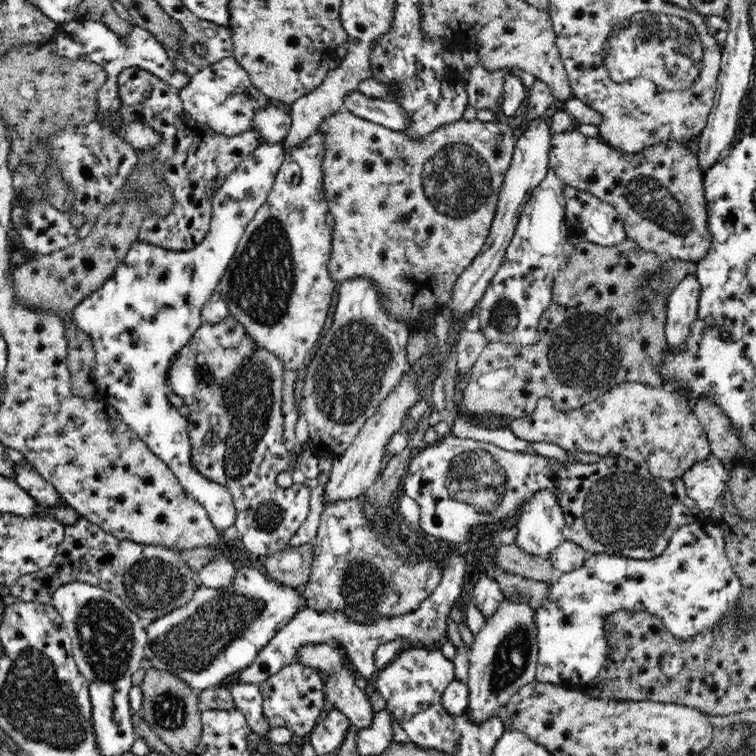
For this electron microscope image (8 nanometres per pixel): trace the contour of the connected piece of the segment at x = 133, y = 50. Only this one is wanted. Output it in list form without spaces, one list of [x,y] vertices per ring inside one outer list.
[[[78,17],[59,26],[52,36],[50,43],[56,56],[61,56],[72,61],[88,60],[104,68],[107,74],[107,80],[98,91],[95,114],[96,119],[100,119],[101,116],[105,120],[105,124],[108,124],[108,117],[104,117],[104,114],[110,114],[111,111],[120,108],[118,74],[124,68],[130,68],[130,66],[143,68],[150,72],[150,74],[157,76],[160,80],[163,80],[166,84],[169,84],[176,92],[179,92],[182,88],[186,88],[186,84],[190,82],[190,75],[184,73],[184,71],[176,71],[174,69],[174,61],[168,55],[169,51],[158,42],[155,35],[138,25],[134,25],[132,32],[128,36],[118,36],[102,21]]]

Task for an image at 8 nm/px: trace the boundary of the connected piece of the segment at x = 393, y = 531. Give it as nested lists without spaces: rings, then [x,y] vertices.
[[[362,494],[352,500],[325,504],[315,536],[312,572],[301,588],[306,608],[320,612],[338,610],[355,622],[372,624],[380,618],[414,612],[434,592],[443,571],[425,555],[417,556],[412,552],[406,558],[408,562],[399,558],[379,536],[386,531],[390,537],[404,539],[400,534],[402,517],[394,507],[377,506],[380,515],[384,515],[384,530],[375,530],[361,509],[364,503],[368,501]]]

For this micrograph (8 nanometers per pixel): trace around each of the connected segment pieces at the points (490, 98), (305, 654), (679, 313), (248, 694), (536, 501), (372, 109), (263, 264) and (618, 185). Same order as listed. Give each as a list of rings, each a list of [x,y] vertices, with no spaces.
[[[477,60],[475,67],[467,69],[470,76],[460,88],[467,92],[469,105],[476,110],[482,110],[482,108],[492,109],[498,105],[498,100],[500,100],[503,93],[503,80],[506,73],[516,73],[522,79],[524,87],[528,89],[534,86],[537,79],[529,72],[524,72],[513,66],[488,72],[479,60]]]
[[[318,642],[318,644],[306,644],[300,646],[300,650],[294,656],[296,661],[304,663],[306,667],[314,667],[320,669],[320,673],[324,676],[324,692],[326,693],[326,700],[329,706],[336,707],[340,712],[343,712],[349,720],[350,726],[356,729],[368,728],[372,726],[374,718],[374,710],[368,694],[365,690],[360,690],[354,683],[354,677],[350,675],[348,669],[344,668],[345,659],[344,654],[339,651],[339,646],[334,646],[332,643],[326,644]]]
[[[695,274],[685,276],[667,296],[667,319],[665,322],[665,337],[670,349],[682,352],[686,340],[690,334],[690,325],[696,320],[699,307],[699,298],[701,295],[701,286]]]
[[[238,682],[230,688],[236,708],[242,712],[250,725],[251,732],[266,736],[270,732],[270,723],[263,711],[263,696],[258,684]]]
[[[538,490],[521,510],[514,544],[532,556],[546,558],[562,542],[564,525],[556,495],[551,490]]]
[[[358,90],[350,91],[343,98],[343,108],[354,116],[359,116],[393,131],[403,132],[411,123],[409,116],[395,100],[366,96]]]
[[[319,131],[294,148],[288,148],[266,202],[246,225],[215,291],[226,301],[229,314],[244,325],[254,343],[282,361],[285,371],[297,371],[304,366],[310,350],[320,339],[332,298],[336,296],[336,283],[328,269],[332,229],[326,224],[329,208],[323,187],[324,152],[324,132]]]
[[[575,127],[563,133],[553,133],[549,152],[549,168],[564,185],[588,191],[600,200],[611,204],[623,221],[627,238],[644,250],[655,252],[665,258],[697,263],[710,250],[711,236],[707,227],[707,206],[704,194],[703,172],[698,164],[695,143],[682,144],[667,141],[644,148],[640,152],[625,154],[610,147],[604,138],[584,137]]]

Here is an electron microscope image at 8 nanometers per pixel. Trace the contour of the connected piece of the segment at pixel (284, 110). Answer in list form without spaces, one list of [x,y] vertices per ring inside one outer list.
[[[279,102],[273,105],[260,107],[252,117],[254,130],[260,135],[261,144],[282,143],[292,124],[292,107],[289,104]]]

